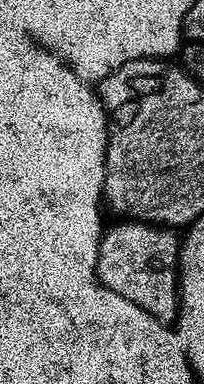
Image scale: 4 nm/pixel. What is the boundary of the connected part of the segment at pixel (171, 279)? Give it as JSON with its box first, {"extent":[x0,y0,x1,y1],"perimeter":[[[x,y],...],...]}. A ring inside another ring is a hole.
{"extent":[96,224,182,322],"perimeter":[[[128,224],[132,225],[116,225],[101,236],[96,279],[114,295],[136,305],[149,318],[175,322],[179,313],[178,264],[182,244],[179,234],[165,226]]]}

